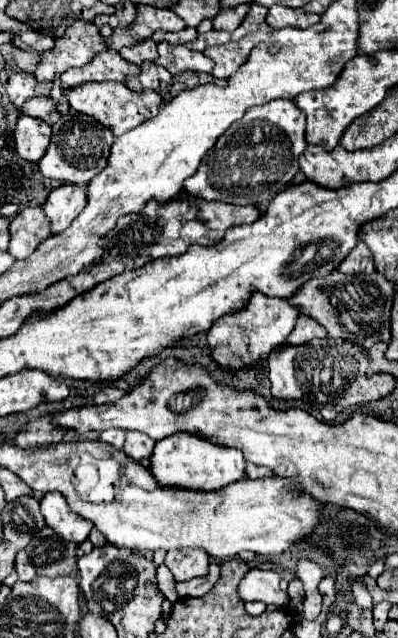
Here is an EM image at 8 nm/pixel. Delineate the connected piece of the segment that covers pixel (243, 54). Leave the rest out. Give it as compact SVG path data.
M251 33L239 41L229 41L227 45L215 45L207 47L205 55L215 61L213 77L217 79L229 79L247 59L253 47L257 47L263 41L265 33Z

